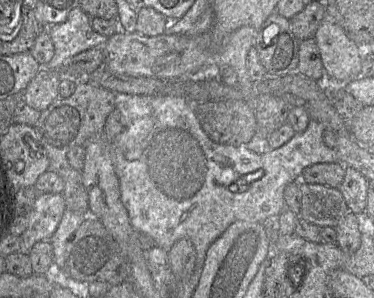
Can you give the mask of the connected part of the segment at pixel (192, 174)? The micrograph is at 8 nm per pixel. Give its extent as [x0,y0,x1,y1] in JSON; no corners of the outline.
[112,93,340,267]

